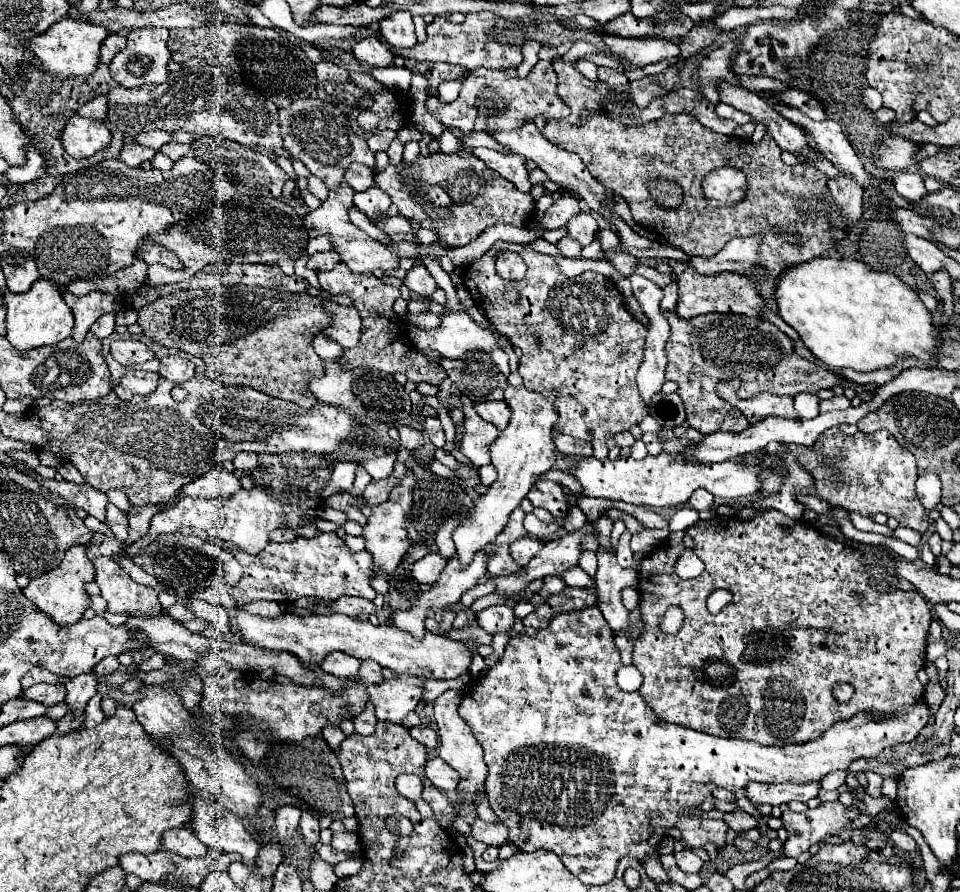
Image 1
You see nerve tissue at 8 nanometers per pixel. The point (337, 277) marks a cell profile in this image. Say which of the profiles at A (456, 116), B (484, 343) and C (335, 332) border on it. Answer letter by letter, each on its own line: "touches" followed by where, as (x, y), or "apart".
A: apart
B: touches (411, 344)
C: touches (360, 328)

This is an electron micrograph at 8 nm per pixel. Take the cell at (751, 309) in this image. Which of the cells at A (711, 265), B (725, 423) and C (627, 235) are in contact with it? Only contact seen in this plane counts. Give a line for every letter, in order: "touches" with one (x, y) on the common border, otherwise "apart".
A: touches (713, 274)
B: touches (716, 312)
C: touches (678, 260)

